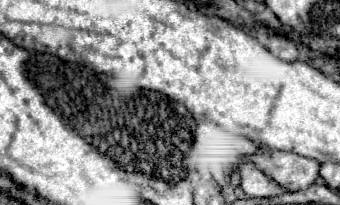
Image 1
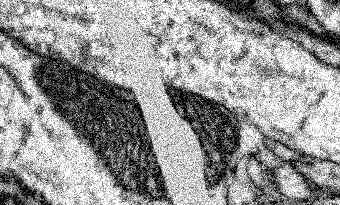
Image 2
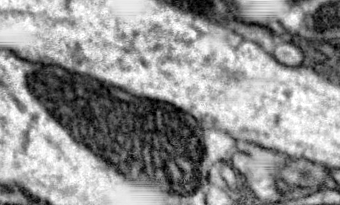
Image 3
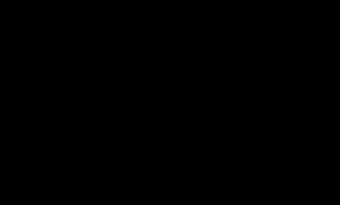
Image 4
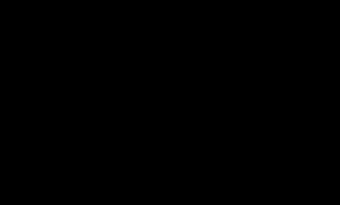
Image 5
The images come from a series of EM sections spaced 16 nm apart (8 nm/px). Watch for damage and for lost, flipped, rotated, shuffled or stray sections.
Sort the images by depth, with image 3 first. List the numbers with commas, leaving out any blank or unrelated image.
3, 2, 1

